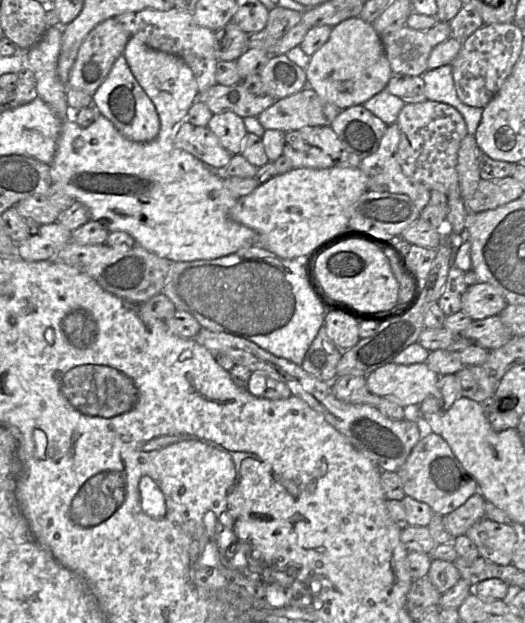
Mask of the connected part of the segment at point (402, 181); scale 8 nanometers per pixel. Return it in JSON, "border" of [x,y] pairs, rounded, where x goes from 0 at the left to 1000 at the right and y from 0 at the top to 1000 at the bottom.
{"border":[[[756,196],[739,201],[718,242],[682,257],[682,266],[697,281],[701,305],[771,311],[802,340],[819,323],[821,305],[808,295],[787,292],[768,278],[758,249],[762,220],[764,212]]]}

